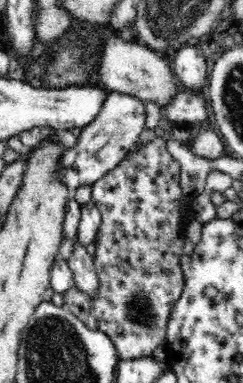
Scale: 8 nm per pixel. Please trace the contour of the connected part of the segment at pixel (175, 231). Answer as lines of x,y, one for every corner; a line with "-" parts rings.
155,136
145,144
137,144
131,148
126,156
116,165
115,168
108,171
101,179
95,181
91,185
91,202
97,206
101,214
101,223
94,238
95,251
92,255
93,269
97,276
96,292
89,296
87,292
79,290
77,284
73,284
69,289
61,293
63,305
74,313
81,321
85,322
87,327
99,329
109,335
115,346
117,346
118,357
121,360
129,358
149,357
153,354
153,350
159,345
164,345
167,340
167,323
173,311
173,305
181,297
185,287
185,276
183,275
183,268
181,268
181,257
183,257
182,249
189,246
186,239
186,229
189,223
196,218
195,209
193,208
194,200
185,196
181,188
181,164
169,153
166,146
166,140
160,136

